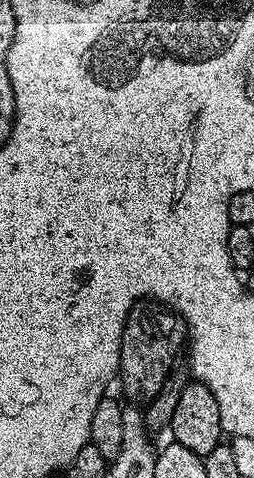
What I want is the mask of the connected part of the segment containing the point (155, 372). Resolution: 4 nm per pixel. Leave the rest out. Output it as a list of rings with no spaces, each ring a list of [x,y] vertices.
[[[139,303],[126,315],[122,324],[122,350],[118,360],[118,373],[122,377],[122,389],[127,402],[148,403],[164,387],[170,370],[179,360],[178,352],[183,352],[188,341],[186,322],[172,309],[161,303]]]

